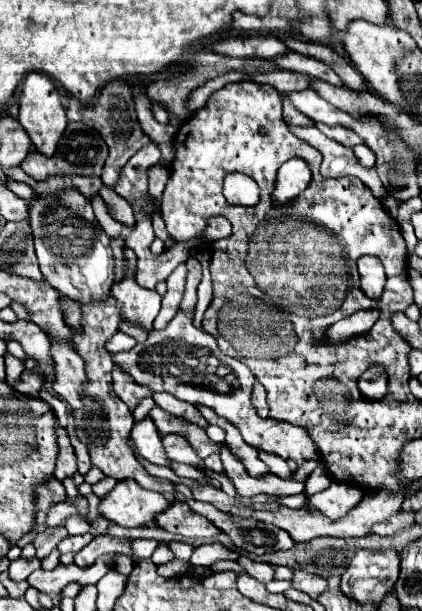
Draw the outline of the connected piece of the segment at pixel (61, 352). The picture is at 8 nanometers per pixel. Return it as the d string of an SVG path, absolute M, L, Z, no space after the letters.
M51 341L51 353L55 359L55 383L53 389L59 397L63 397L71 409L81 409L81 397L85 397L87 377L85 377L85 361L73 353L63 343Z

